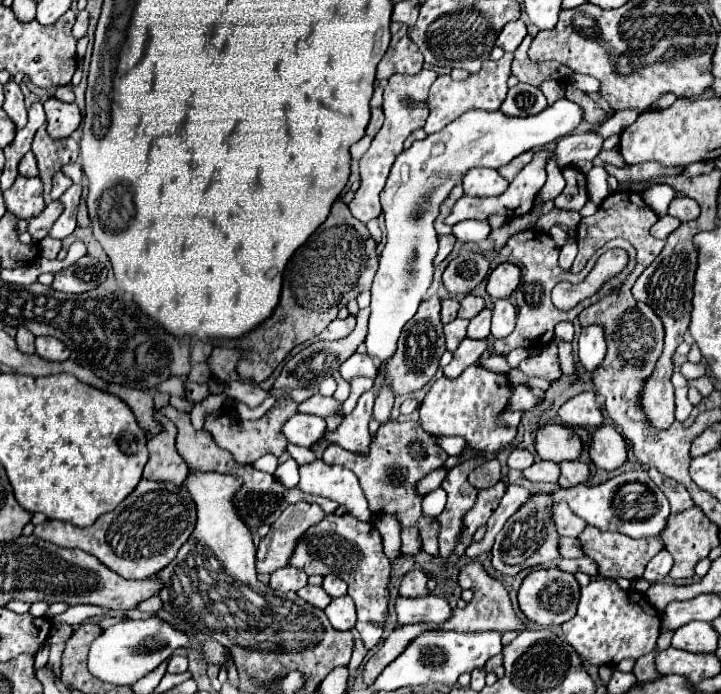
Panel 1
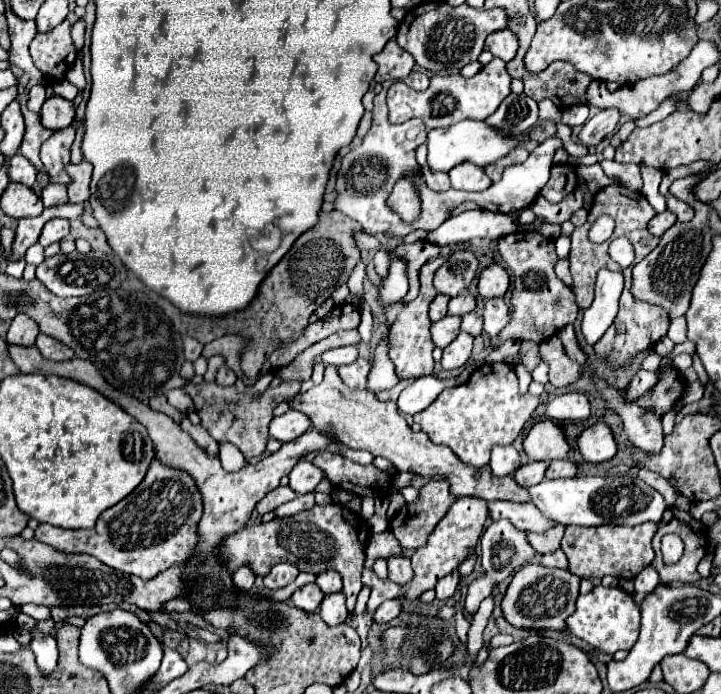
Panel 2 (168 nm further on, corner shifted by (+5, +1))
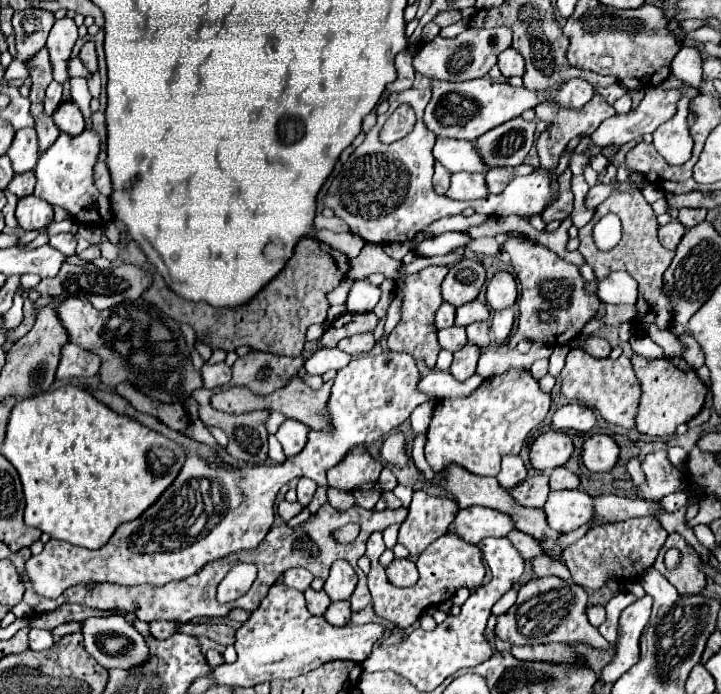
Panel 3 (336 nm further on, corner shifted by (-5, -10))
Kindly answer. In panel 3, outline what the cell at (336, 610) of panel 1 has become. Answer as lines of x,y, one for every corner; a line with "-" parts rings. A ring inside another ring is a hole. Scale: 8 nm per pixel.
342,600
342,602
332,602
330,608
326,610
324,618
334,624
334,626
346,626
350,622
350,616
352,616
352,610
350,610
350,602

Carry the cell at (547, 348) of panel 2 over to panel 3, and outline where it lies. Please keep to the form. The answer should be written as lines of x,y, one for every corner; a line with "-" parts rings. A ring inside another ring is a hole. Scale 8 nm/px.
580,348
570,350
566,358
566,366
562,370
562,394
568,400
590,406
598,410
606,422
632,430
638,414
638,400
642,396
640,392
642,390
634,374
632,362
624,354
618,360
612,360
612,358
594,358

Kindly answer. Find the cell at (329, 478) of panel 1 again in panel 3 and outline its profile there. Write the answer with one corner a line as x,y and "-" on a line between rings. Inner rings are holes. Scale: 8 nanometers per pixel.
300,478
296,490
298,490
298,502
300,502
302,506
308,506
310,500
312,500
312,496
314,496
316,484
314,484
314,480
310,480
310,478

